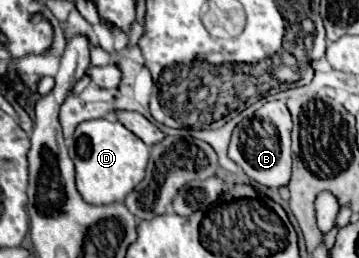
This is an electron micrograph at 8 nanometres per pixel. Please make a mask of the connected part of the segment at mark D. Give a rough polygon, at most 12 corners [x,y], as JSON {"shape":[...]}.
{"shape":[[118,121],[80,123],[68,143],[92,205],[144,179],[148,147]]}

